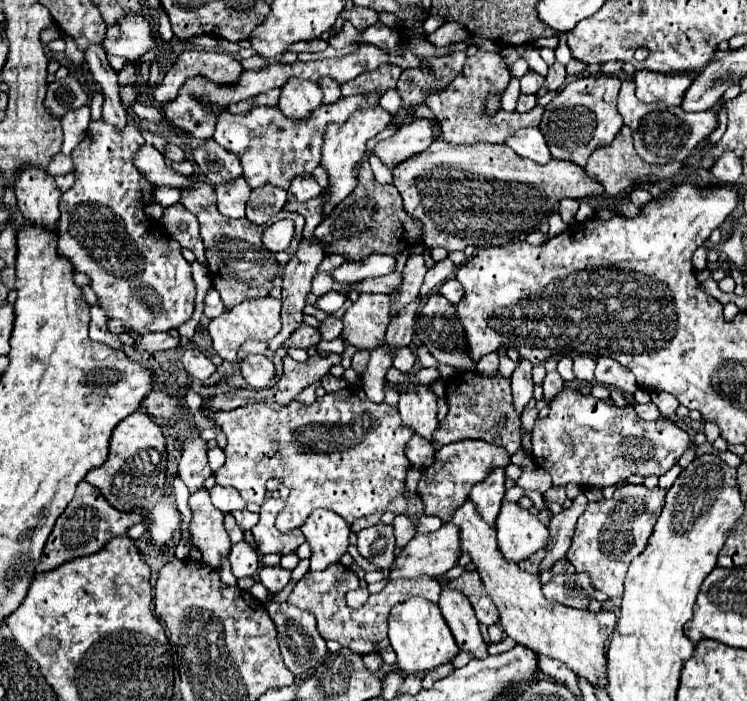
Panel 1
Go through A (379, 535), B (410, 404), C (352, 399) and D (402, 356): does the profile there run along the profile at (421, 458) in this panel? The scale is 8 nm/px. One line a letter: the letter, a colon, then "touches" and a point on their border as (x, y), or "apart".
A: apart
B: touches (423, 437)
C: touches (405, 452)
D: apart

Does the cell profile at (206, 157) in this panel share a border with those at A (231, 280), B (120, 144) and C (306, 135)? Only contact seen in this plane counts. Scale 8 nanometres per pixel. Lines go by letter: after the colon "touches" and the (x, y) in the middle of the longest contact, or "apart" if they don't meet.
A: touches (205, 179)
B: apart
C: touches (231, 153)

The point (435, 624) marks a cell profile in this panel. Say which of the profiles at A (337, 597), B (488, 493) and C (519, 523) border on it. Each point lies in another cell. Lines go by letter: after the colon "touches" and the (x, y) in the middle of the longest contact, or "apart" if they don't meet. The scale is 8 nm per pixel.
A: touches (400, 603)
B: apart
C: apart

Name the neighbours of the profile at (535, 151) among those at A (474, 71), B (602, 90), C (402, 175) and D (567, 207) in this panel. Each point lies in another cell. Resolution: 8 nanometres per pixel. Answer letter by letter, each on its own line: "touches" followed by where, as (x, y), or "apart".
A: touches (519, 129)
B: touches (545, 141)
C: touches (526, 157)
D: apart

